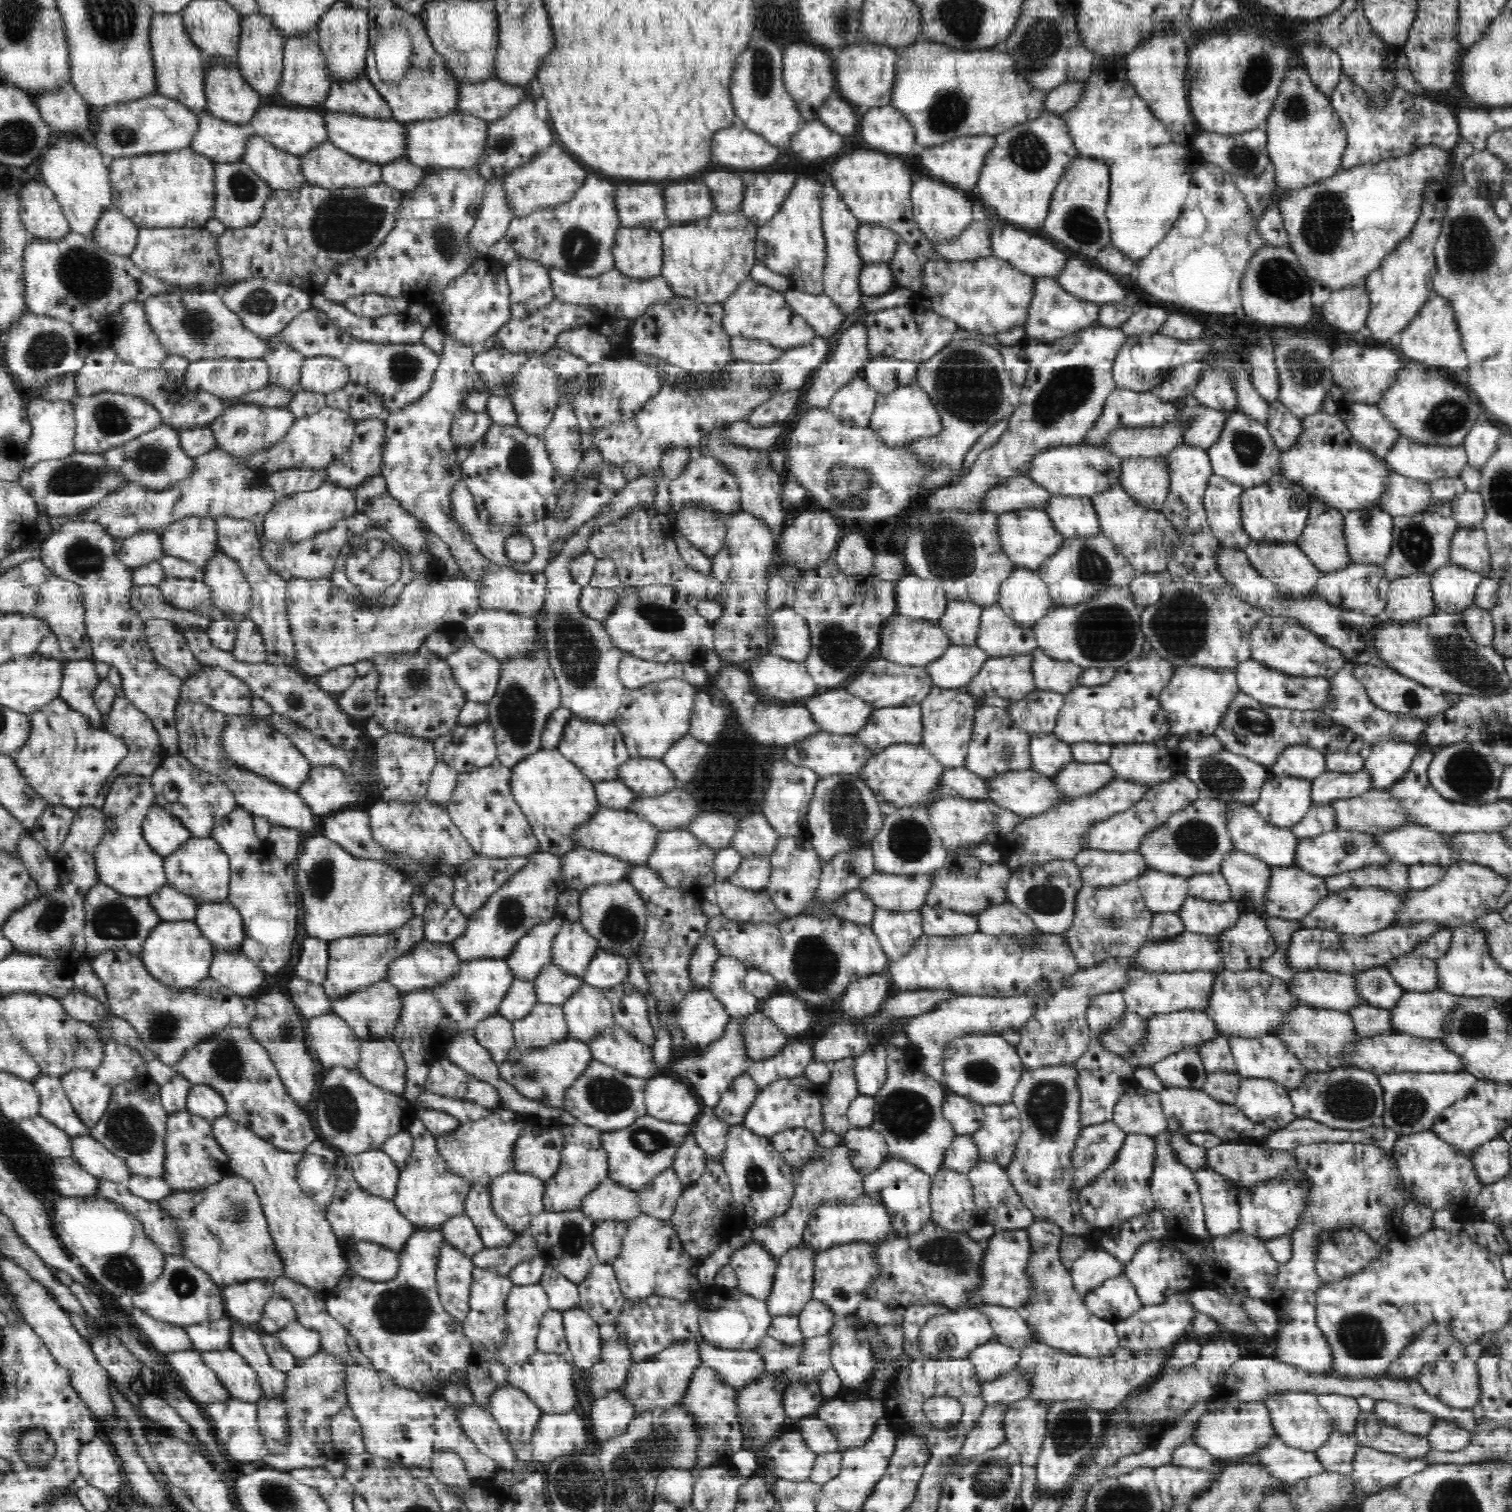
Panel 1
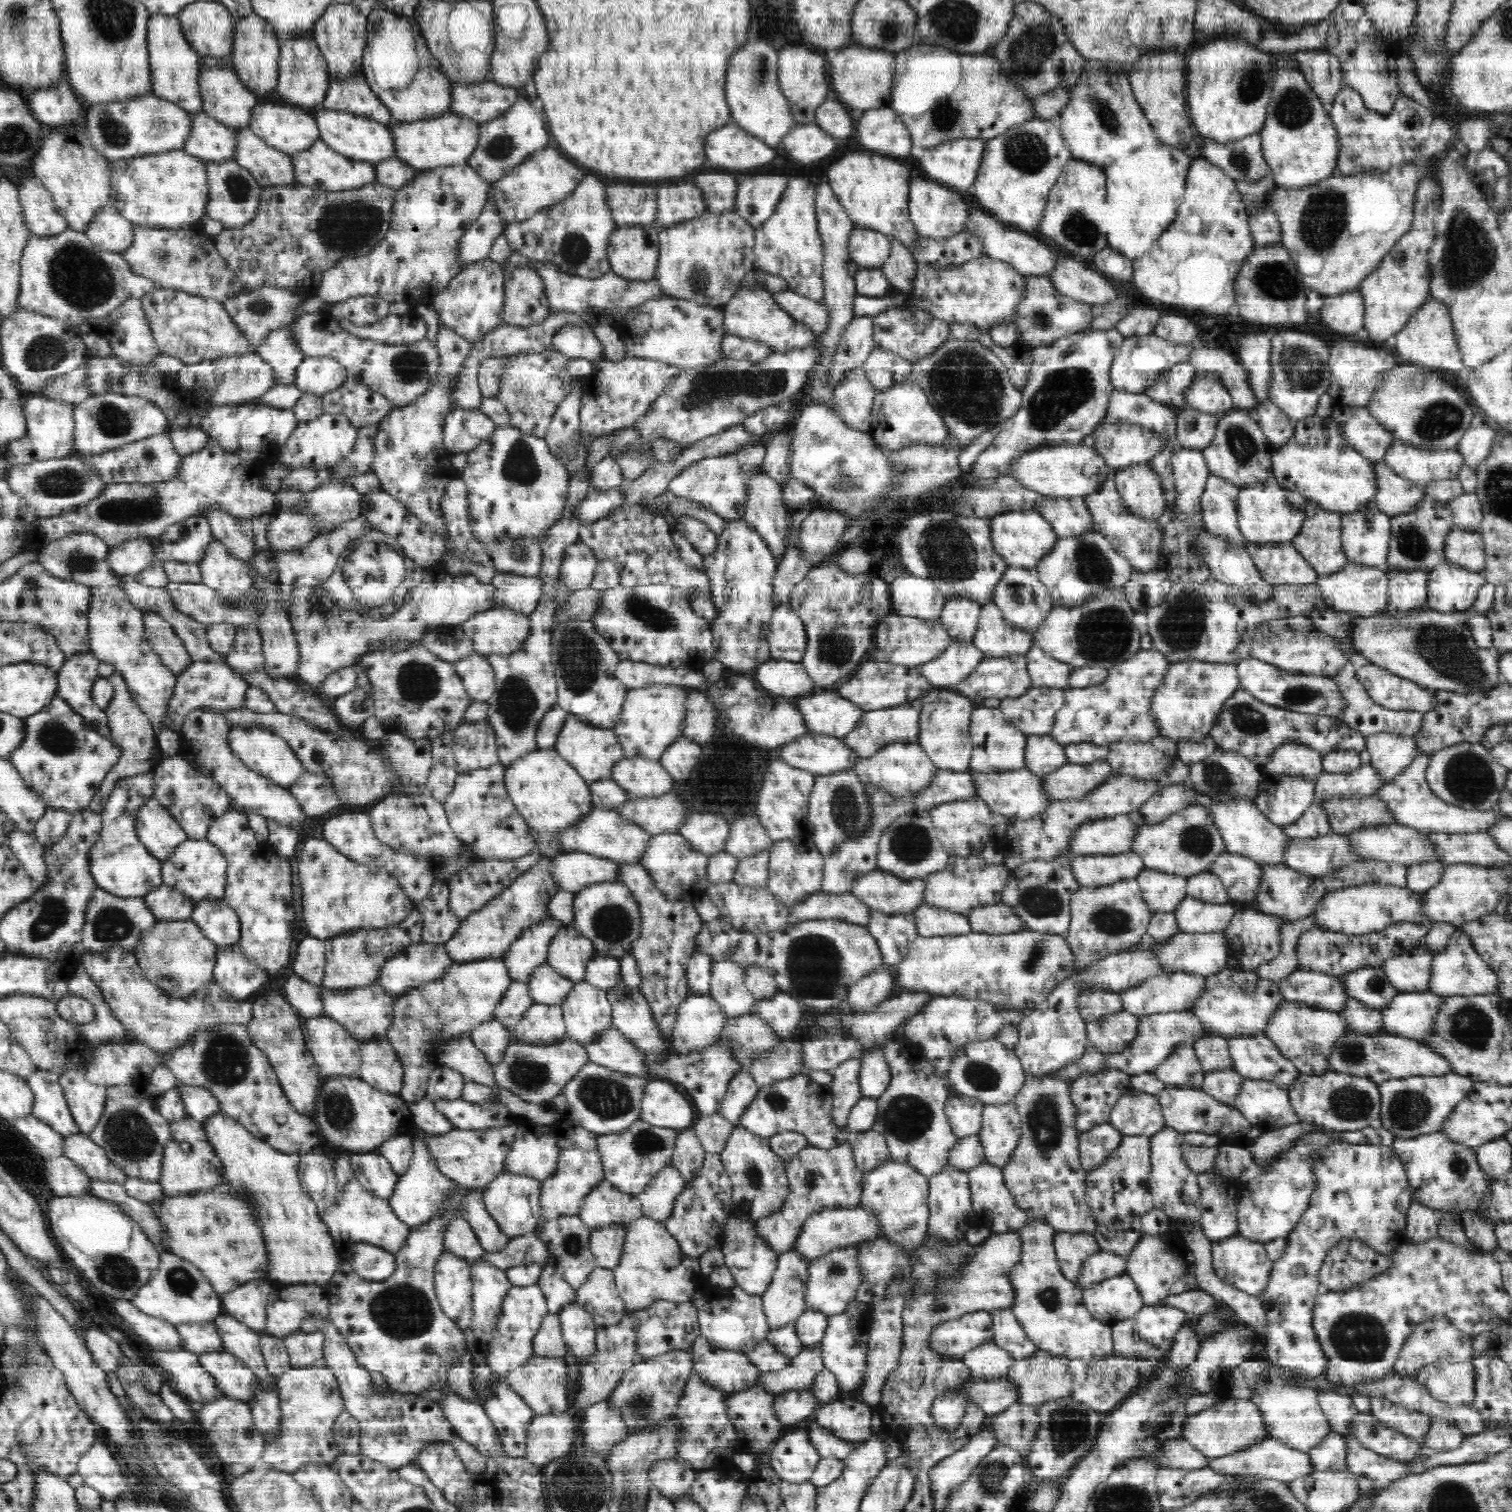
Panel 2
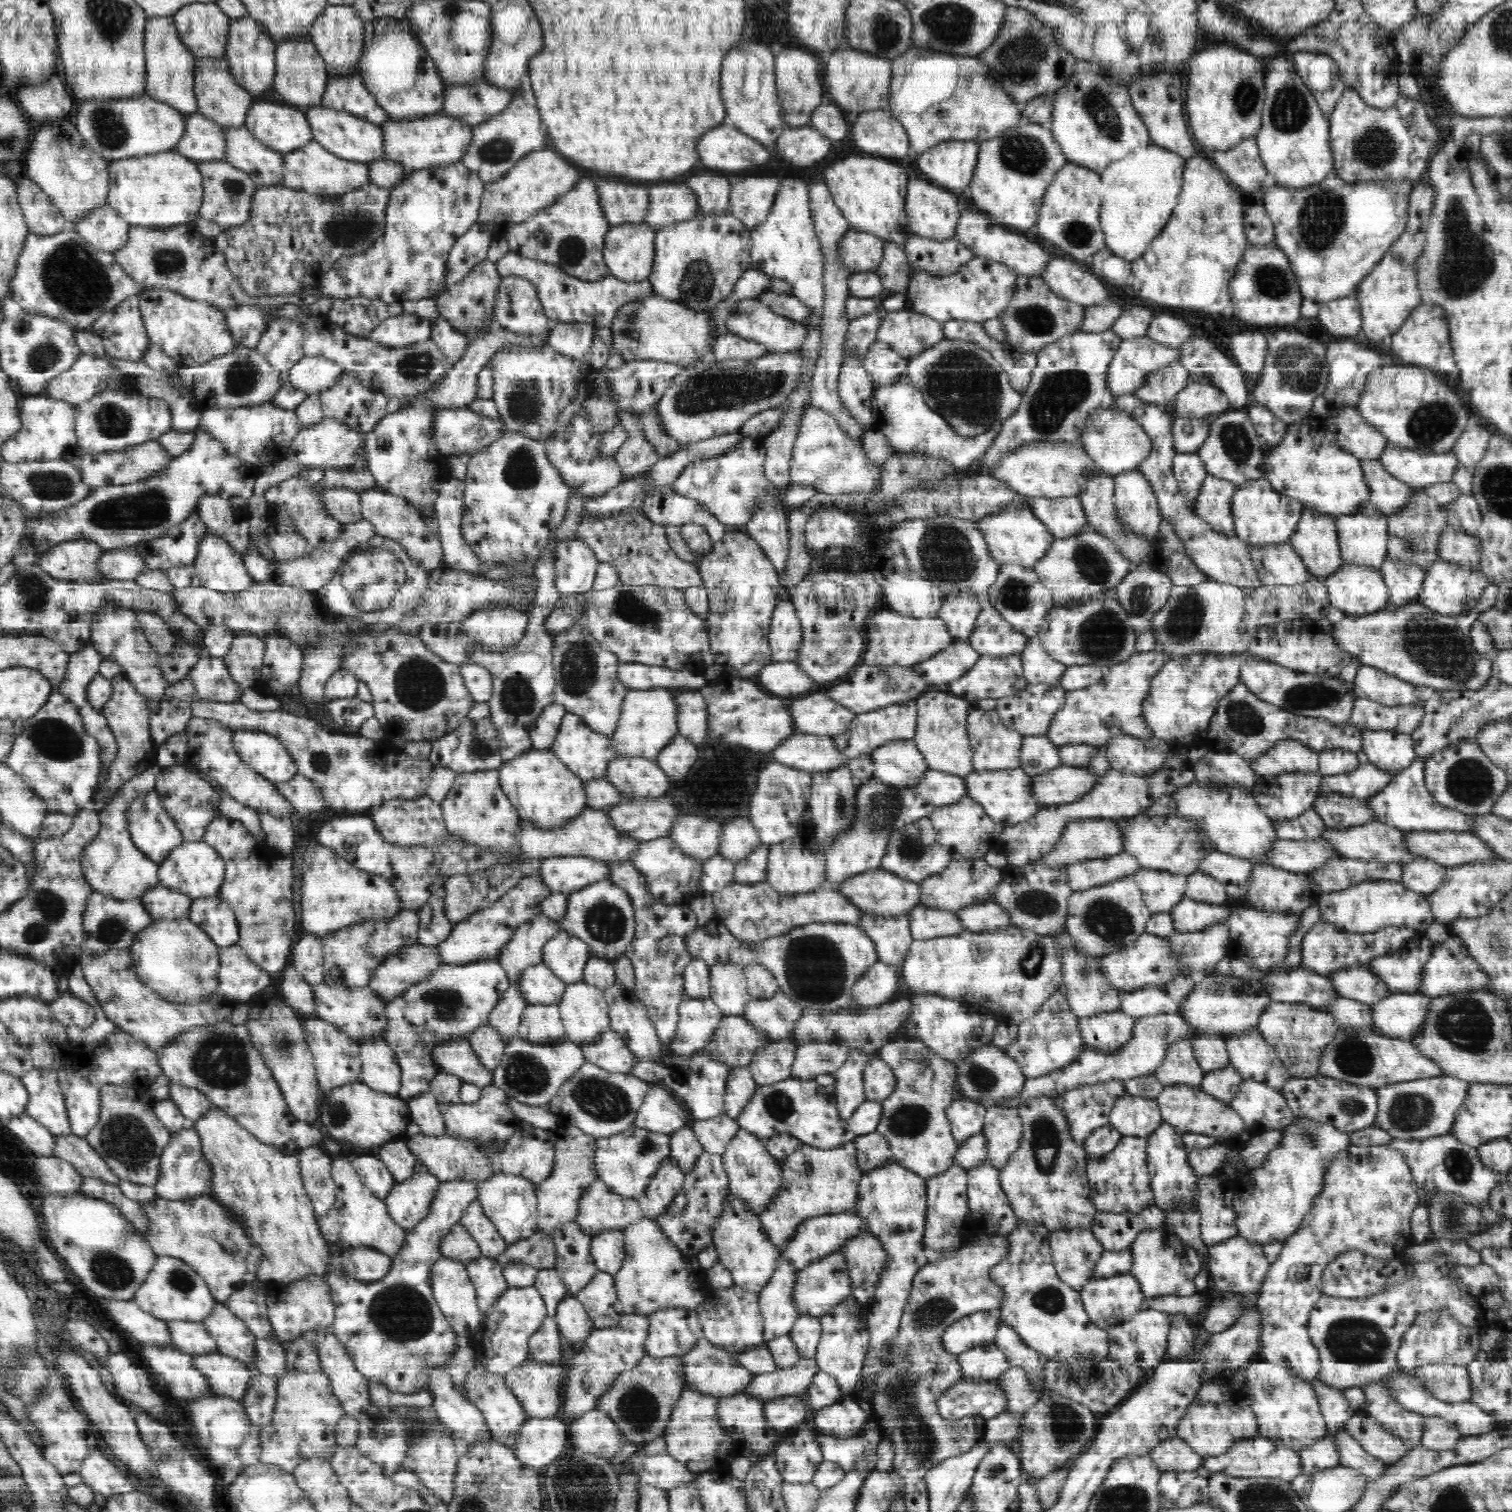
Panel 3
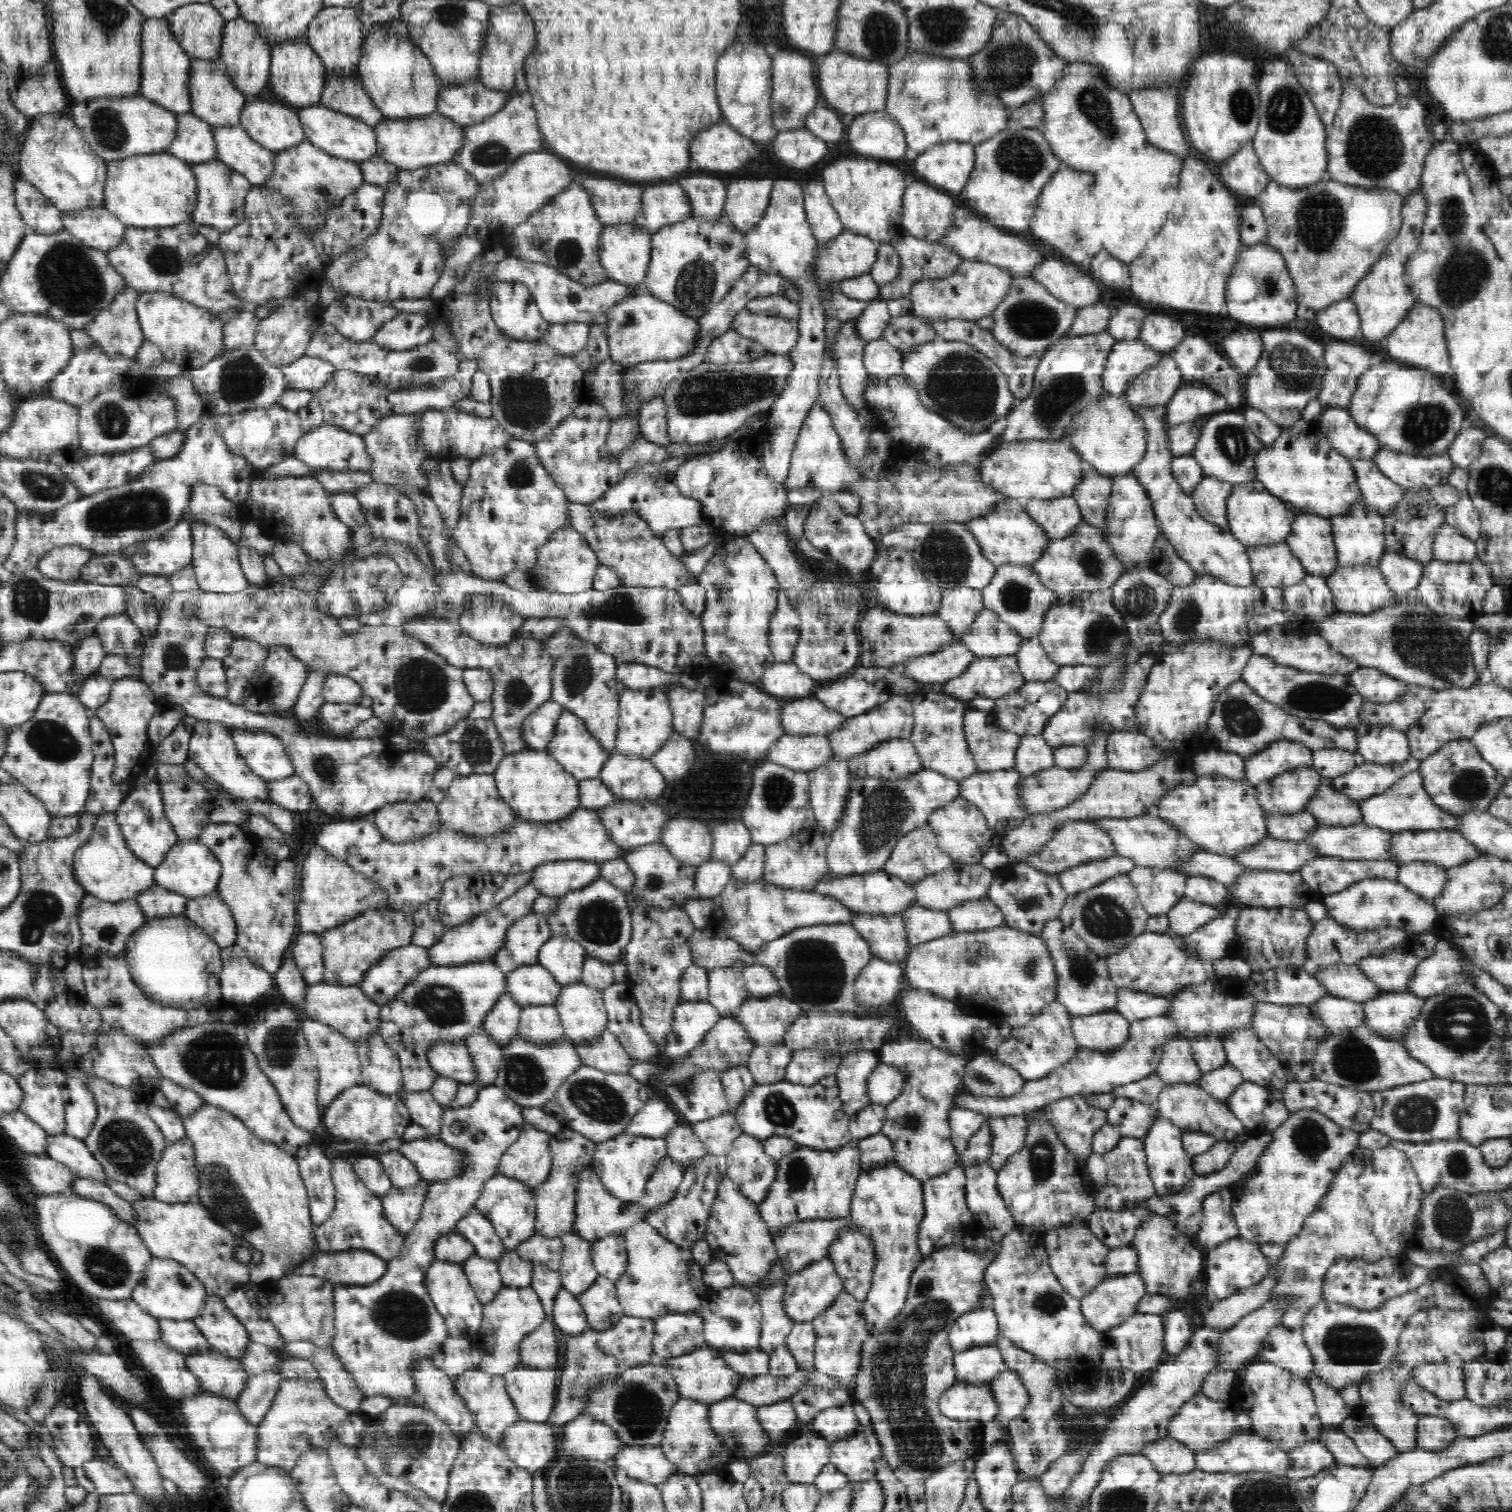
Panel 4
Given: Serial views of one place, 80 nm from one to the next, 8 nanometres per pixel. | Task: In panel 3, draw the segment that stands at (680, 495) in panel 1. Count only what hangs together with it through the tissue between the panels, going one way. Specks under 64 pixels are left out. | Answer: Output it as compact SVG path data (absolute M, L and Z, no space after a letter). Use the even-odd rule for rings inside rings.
M742 437L734 448L715 457L695 460L687 464L675 478L672 488L679 495L687 496L706 507L720 522L729 529L743 529L758 504L762 504L768 496L781 500L786 486L773 485L765 475L765 450L757 438Z

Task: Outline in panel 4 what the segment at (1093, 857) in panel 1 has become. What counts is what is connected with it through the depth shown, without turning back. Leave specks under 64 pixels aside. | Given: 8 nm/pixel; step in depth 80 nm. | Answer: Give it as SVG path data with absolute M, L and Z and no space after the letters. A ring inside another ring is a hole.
M1114 855L1102 860L1080 863L1058 874L1068 895L1078 894L1113 876L1128 874L1137 864L1125 856Z

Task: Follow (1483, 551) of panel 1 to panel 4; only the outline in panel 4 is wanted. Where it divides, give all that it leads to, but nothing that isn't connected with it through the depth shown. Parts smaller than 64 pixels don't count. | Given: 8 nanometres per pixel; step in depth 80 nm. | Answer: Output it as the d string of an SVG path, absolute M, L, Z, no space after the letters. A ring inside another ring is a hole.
M1447 523L1437 528L1432 546L1434 560L1458 562L1471 561L1477 557L1475 541L1462 536L1454 526Z

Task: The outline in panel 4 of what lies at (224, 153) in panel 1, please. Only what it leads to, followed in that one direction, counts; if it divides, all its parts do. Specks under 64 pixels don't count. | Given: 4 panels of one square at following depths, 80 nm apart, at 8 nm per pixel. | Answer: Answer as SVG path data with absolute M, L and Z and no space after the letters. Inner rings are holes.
M190 113L177 115L177 129L167 152L188 163L212 161L216 154L214 126Z

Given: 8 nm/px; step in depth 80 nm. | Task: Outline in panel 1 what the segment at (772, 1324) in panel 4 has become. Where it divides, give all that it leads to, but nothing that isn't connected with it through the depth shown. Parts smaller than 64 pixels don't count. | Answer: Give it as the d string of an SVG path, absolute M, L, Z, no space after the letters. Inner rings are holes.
M802 1242L777 1260L774 1286L765 1300L770 1317L799 1317L812 1299L816 1253Z

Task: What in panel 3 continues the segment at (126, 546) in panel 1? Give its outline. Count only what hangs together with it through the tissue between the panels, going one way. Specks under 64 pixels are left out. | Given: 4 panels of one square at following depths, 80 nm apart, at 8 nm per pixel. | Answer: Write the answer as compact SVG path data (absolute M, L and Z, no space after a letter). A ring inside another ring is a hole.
M137 545L113 551L103 551L97 562L102 579L136 580L146 570L145 562L138 554Z

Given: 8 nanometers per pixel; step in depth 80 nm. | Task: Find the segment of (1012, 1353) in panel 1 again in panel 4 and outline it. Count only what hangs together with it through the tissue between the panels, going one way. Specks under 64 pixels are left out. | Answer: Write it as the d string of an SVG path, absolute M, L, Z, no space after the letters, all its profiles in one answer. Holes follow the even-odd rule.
M996 1344L970 1347L953 1358L956 1383L990 1384L1007 1369Z

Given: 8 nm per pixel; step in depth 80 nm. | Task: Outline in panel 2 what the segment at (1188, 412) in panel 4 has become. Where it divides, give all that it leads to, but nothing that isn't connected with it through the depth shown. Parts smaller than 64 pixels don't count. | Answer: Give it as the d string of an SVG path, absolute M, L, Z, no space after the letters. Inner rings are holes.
M1211 374L1194 378L1192 384L1181 394L1179 403L1206 414L1223 414L1234 409L1222 377Z

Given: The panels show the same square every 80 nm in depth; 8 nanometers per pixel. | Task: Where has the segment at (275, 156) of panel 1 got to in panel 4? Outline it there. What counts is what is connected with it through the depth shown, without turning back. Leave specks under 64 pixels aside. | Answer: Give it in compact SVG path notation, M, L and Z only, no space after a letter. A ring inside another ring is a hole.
M242 125L215 127L213 137L216 143L214 160L223 162L232 170L243 174L253 185L262 185L271 177L276 152L252 140Z

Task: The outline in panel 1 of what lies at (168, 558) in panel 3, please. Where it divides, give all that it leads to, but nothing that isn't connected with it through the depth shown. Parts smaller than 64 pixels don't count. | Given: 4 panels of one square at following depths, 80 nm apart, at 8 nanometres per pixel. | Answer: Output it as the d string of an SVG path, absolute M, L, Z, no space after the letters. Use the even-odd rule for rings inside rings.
M189 516L169 524L161 532L162 552L192 562L199 570L212 560L218 550L215 519Z

